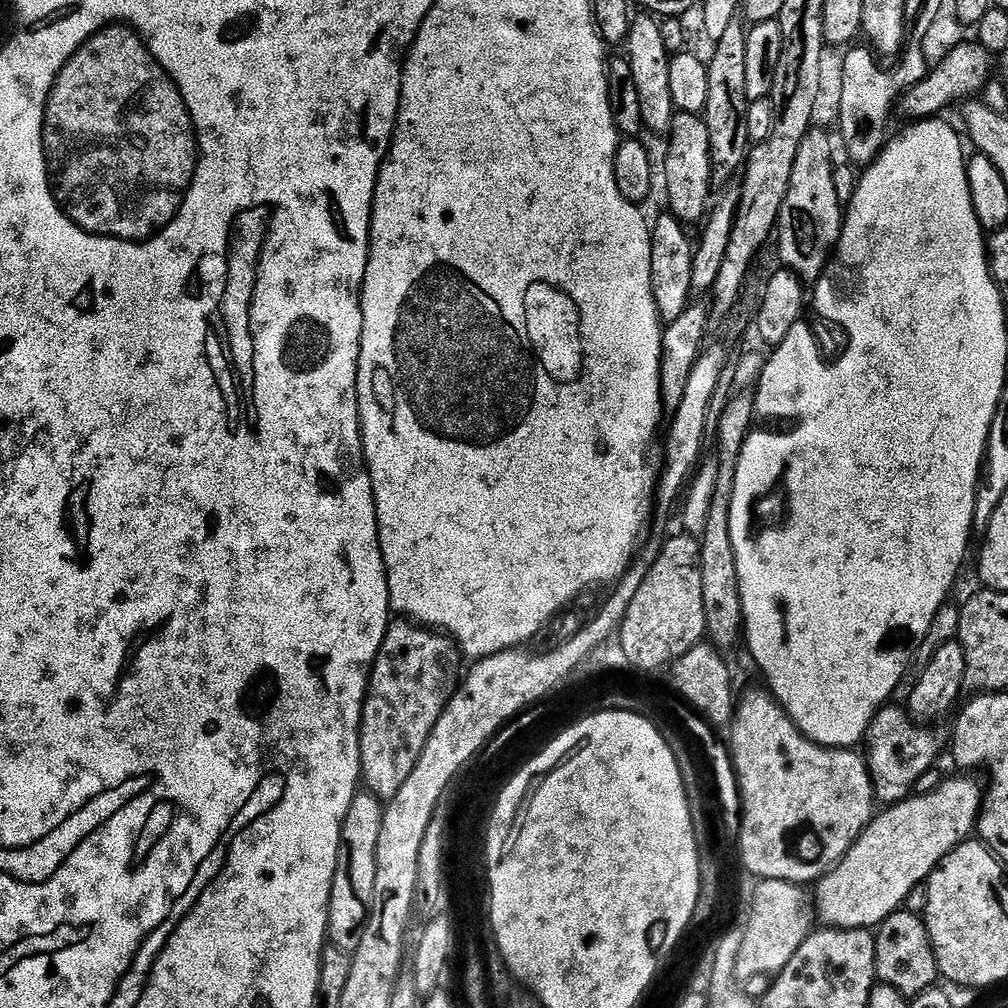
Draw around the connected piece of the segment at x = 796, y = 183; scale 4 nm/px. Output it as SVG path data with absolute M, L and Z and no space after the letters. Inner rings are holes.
M826 131L822 136L812 136L807 140L804 136L797 147L797 156L794 158L793 170L789 178L788 192L781 202L779 219L774 229L774 242L780 247L780 264L793 273L805 285L815 285L828 267L829 259L840 241L840 230L844 222L845 209L842 207L842 192L837 187L834 175L834 155L832 141Z

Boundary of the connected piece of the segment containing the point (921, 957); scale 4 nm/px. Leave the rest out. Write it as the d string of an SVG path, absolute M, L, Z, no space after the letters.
M897 910L879 925L876 934L876 971L877 979L890 984L908 998L915 998L939 981L936 949L932 945L928 928L921 915Z

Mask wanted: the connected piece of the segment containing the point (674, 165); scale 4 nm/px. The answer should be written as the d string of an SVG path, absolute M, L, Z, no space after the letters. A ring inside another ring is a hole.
M677 111L673 115L671 129L667 133L668 157L664 160L664 192L668 195L667 211L685 225L692 224L695 220L703 221L706 216L704 206L708 202L711 179L711 150L709 130L705 121L699 115Z

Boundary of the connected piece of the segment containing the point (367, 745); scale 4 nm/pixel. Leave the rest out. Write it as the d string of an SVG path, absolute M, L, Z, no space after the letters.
M396 618L389 623L388 633L376 655L376 663L366 680L364 713L360 715L360 771L362 784L381 801L388 802L399 794L412 776L415 764L434 730L439 716L458 687L462 653L455 640L447 634L429 630L408 618Z

